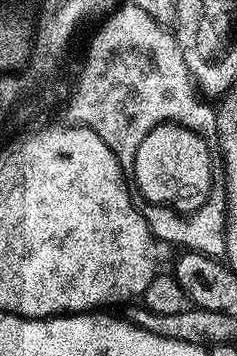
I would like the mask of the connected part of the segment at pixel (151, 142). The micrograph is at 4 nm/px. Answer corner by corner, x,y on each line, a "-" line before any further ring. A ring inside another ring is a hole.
176,123
156,126
146,135
135,154
132,172
135,188
137,185
142,199
149,203
170,206
184,215
197,212
207,204
205,201
212,187
210,151
210,145
192,130

